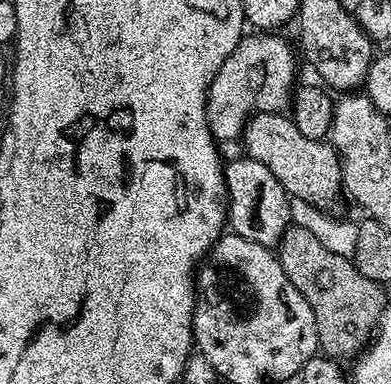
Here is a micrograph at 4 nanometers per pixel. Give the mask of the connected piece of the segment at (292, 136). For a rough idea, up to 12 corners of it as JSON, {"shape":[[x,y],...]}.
{"shape":[[287,113],[253,114],[243,153],[292,198],[328,208],[344,177],[327,141]]}

